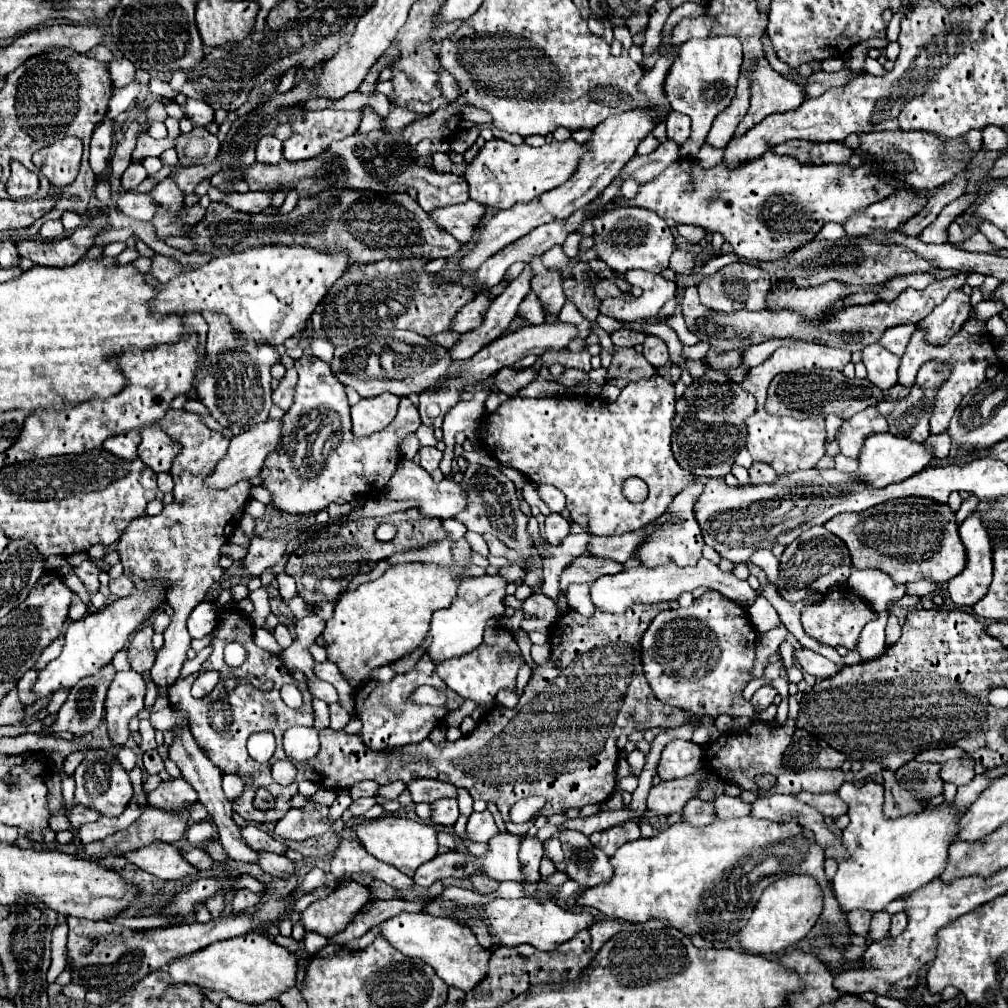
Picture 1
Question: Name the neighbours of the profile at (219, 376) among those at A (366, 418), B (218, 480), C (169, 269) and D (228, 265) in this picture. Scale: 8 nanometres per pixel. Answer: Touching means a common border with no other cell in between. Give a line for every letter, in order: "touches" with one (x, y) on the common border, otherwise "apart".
A: apart
B: touches (250, 427)
C: apart
D: touches (237, 329)

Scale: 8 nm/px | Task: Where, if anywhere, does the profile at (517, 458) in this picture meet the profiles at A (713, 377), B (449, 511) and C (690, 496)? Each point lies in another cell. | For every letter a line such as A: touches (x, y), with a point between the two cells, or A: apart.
A: touches (676, 459)
B: apart
C: touches (671, 501)

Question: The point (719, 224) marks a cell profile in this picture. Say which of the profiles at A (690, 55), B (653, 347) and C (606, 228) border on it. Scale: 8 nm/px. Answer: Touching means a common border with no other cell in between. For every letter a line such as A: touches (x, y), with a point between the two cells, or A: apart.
A: touches (688, 157)
B: apart
C: touches (646, 209)

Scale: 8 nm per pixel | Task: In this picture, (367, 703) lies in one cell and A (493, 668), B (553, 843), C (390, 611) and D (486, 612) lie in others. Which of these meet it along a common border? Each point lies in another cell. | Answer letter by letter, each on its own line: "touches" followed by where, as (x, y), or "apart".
A: touches (446, 684)
B: apart
C: touches (362, 684)
D: touches (430, 658)

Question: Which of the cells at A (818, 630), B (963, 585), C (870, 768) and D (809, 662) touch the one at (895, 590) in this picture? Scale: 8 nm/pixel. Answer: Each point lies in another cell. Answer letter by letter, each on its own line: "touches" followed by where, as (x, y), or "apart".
A: touches (862, 598)
B: apart
C: apart
D: apart

